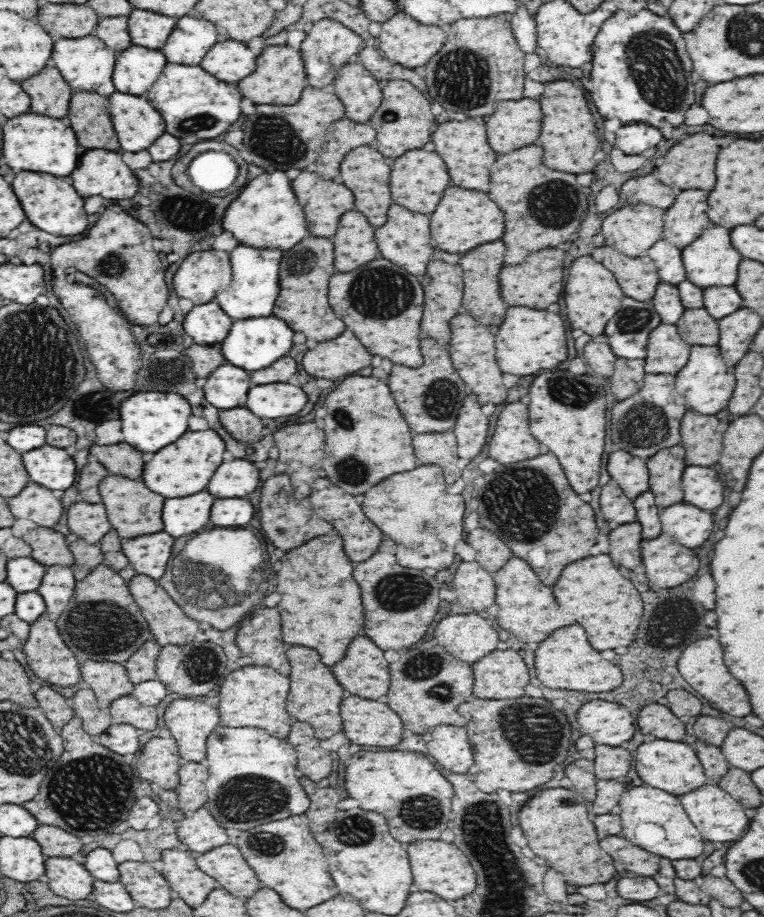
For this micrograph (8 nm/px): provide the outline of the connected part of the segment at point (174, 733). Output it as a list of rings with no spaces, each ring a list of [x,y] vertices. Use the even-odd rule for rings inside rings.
[[[198,698],[175,699],[166,707],[163,719],[171,736],[176,739],[182,761],[204,762],[209,734],[219,725],[219,712],[216,712],[216,708],[198,702]]]

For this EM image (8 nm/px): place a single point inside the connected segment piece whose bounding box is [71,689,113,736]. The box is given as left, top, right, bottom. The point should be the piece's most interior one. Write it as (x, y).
(95, 720)

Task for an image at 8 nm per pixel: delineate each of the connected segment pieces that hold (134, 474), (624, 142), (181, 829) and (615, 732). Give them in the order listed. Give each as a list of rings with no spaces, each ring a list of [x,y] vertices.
[[[126,442],[122,444],[112,444],[112,446],[95,445],[90,448],[92,456],[96,456],[98,462],[102,462],[110,474],[122,474],[130,476],[132,480],[140,476],[142,472],[142,454],[132,450]]]
[[[632,123],[622,126],[616,132],[616,148],[620,148],[624,154],[648,154],[652,146],[656,146],[662,140],[662,134],[658,128],[650,128],[644,123]]]
[[[205,806],[187,812],[176,823],[176,827],[180,842],[188,844],[189,850],[195,855],[231,842],[226,835],[226,828],[212,816]]]
[[[605,700],[583,704],[577,712],[580,732],[589,734],[596,744],[620,746],[634,734],[634,720],[628,708]]]

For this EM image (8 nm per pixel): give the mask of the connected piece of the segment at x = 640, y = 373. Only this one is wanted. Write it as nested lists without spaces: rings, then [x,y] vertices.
[[[623,359],[615,362],[614,374],[610,377],[610,390],[616,400],[634,396],[642,389],[645,380],[645,359]]]

